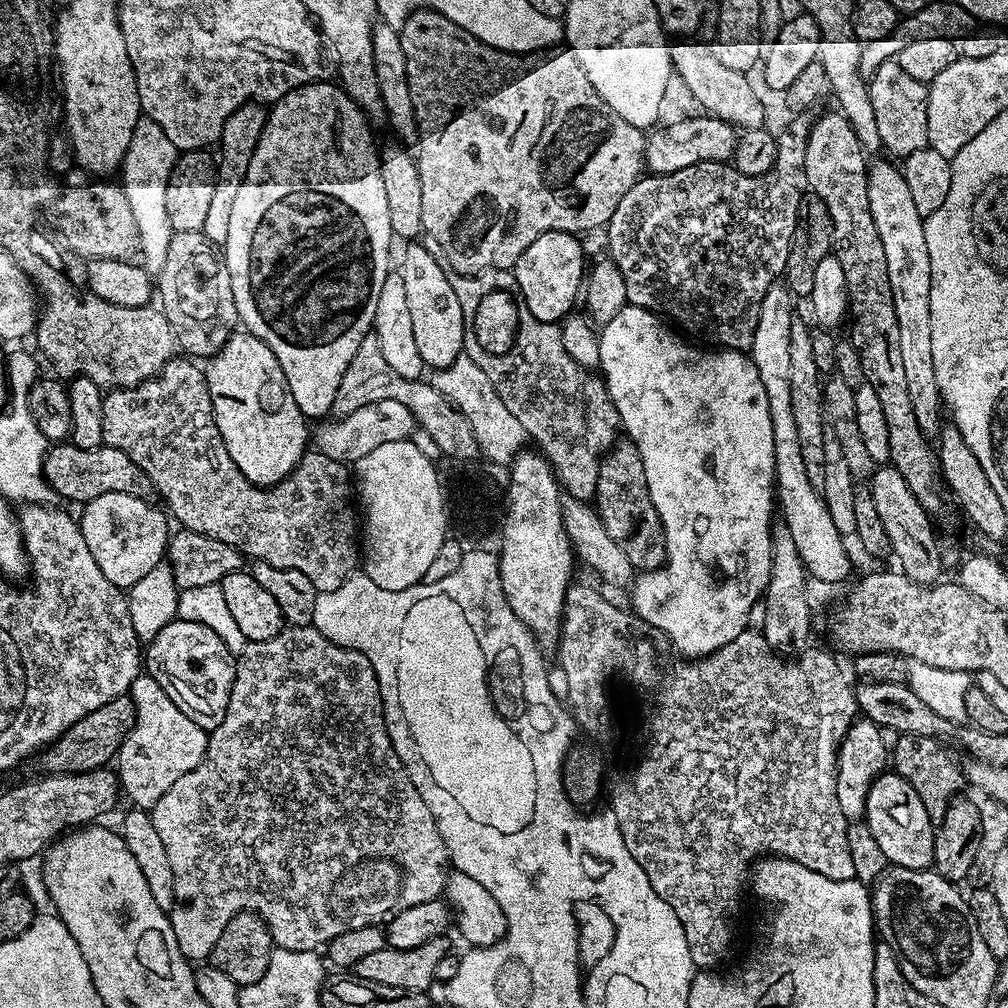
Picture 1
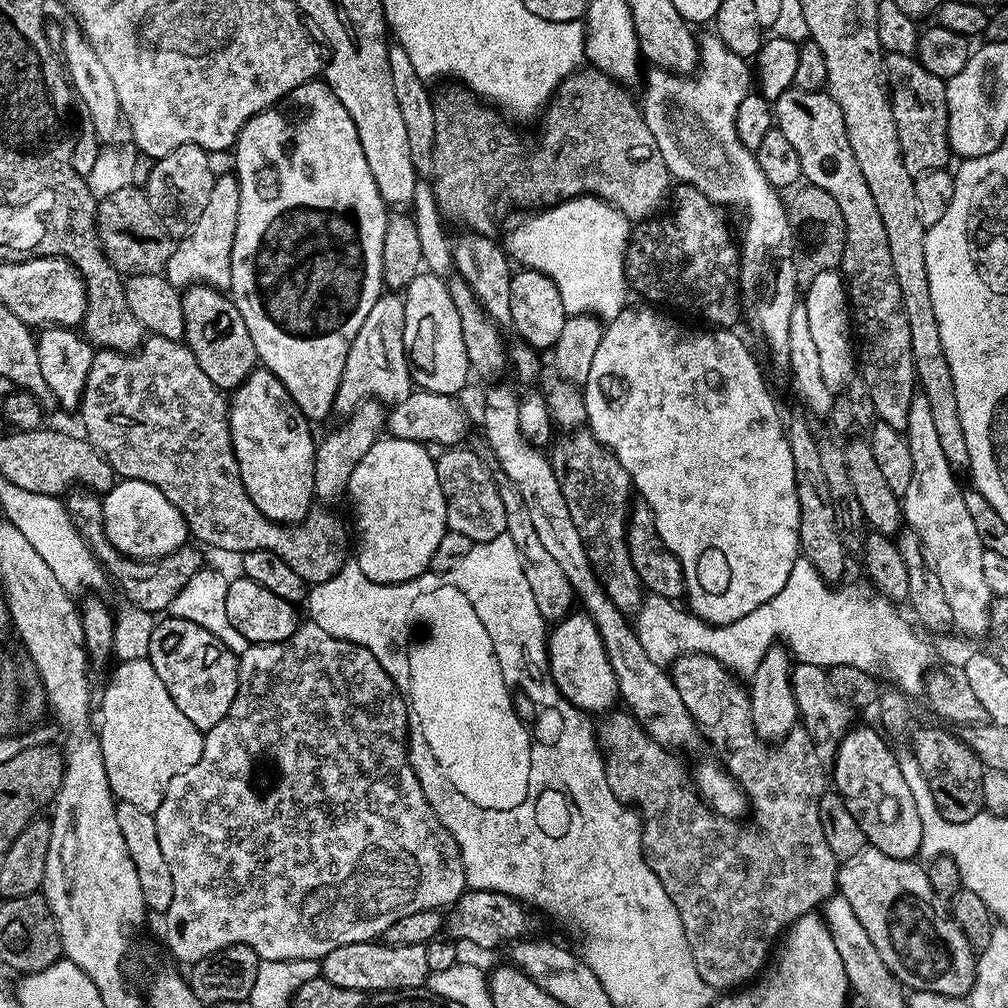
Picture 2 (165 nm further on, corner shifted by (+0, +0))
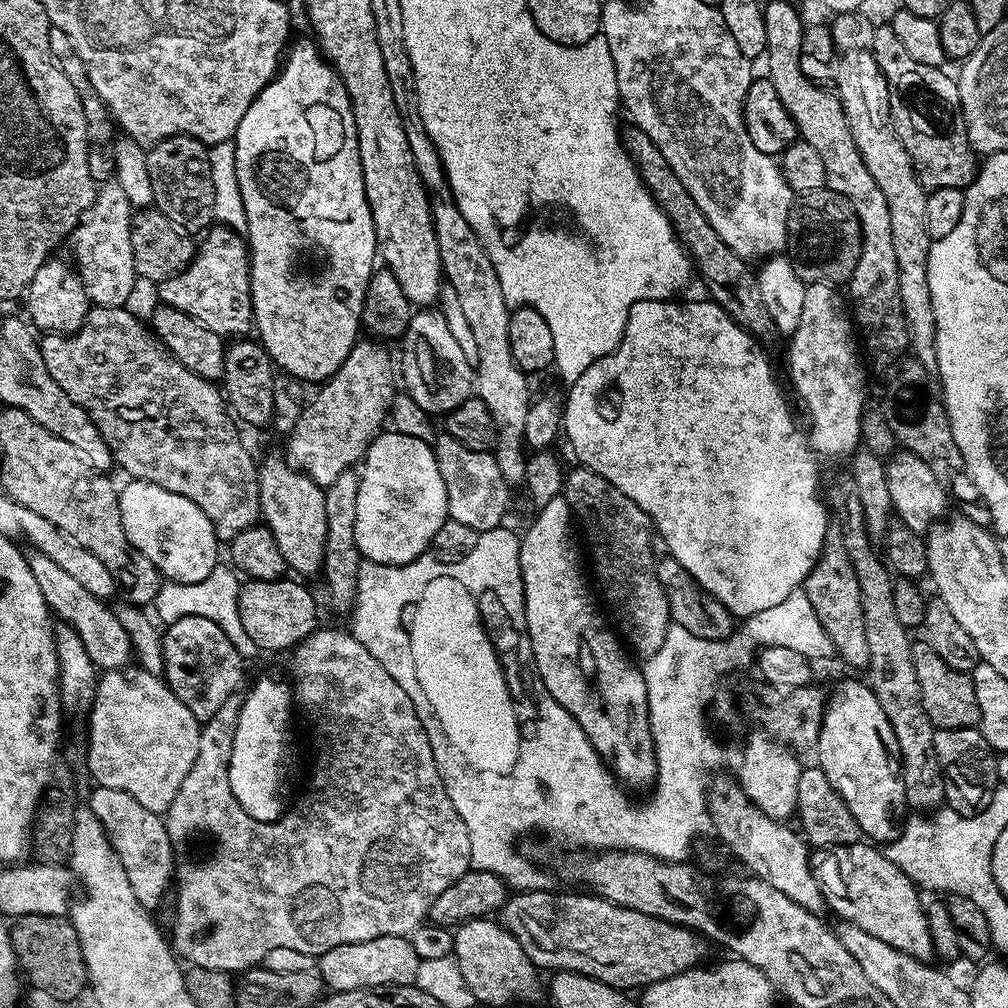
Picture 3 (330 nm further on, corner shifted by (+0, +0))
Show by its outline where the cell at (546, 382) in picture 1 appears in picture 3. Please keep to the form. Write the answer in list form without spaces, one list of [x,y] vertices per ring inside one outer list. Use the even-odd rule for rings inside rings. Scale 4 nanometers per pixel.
[[[583,466],[569,471],[564,478],[564,491],[562,493],[570,506],[575,523],[584,527],[588,535],[588,548],[594,554],[594,570],[598,577],[606,580],[606,600],[614,616],[613,623],[625,642],[625,645],[641,660],[649,660],[658,654],[666,639],[666,630],[671,624],[669,602],[666,592],[662,588],[657,576],[657,555],[652,550],[652,536],[654,540],[654,525],[652,519],[618,486],[606,482],[606,478],[599,476],[594,470]]]

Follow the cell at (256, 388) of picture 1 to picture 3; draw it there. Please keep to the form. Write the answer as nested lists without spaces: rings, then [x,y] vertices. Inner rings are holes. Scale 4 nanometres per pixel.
[[[283,455],[268,456],[259,465],[260,473],[260,515],[263,523],[274,534],[278,542],[278,550],[282,553],[285,569],[292,568],[297,577],[321,575],[324,567],[324,551],[326,550],[326,498],[324,489],[314,483],[304,472],[293,468]]]

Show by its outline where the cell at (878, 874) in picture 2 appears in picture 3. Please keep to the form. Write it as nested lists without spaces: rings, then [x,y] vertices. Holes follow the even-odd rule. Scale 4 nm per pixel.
[[[861,842],[822,848],[813,851],[810,859],[825,905],[833,908],[841,921],[861,927],[910,958],[928,962],[936,956],[928,916],[924,912],[925,901],[920,900],[917,885],[902,869],[894,866],[879,847]]]

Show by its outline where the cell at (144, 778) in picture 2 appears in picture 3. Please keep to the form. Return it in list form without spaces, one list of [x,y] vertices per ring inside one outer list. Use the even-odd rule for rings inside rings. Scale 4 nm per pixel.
[[[108,670],[97,679],[92,711],[86,716],[88,772],[99,787],[122,790],[140,805],[146,806],[146,810],[163,814],[168,811],[170,802],[174,802],[174,794],[178,794],[178,786],[182,786],[186,774],[190,774],[194,758],[198,758],[202,724],[194,718],[194,714],[190,714],[190,710],[186,710],[186,706],[182,706],[182,702],[178,702],[163,679],[141,670],[131,672]]]

